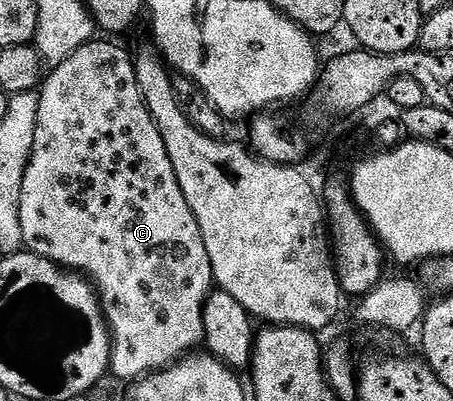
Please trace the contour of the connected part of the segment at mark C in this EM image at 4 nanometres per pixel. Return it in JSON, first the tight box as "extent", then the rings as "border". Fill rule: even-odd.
{"extent":[19,40,214,383],"border":[[[87,40],[84,45],[75,51],[78,55],[78,75],[74,75],[74,63],[68,59],[53,68],[54,79],[47,78],[39,92],[40,101],[38,119],[36,123],[34,145],[22,183],[19,199],[19,223],[23,246],[31,253],[46,258],[59,266],[78,272],[97,283],[99,302],[102,307],[106,324],[110,327],[112,348],[110,351],[110,367],[113,376],[118,376],[122,383],[130,383],[130,373],[136,375],[136,369],[151,367],[150,361],[164,361],[173,359],[176,349],[182,349],[189,354],[195,347],[203,344],[206,332],[204,331],[204,311],[206,298],[212,292],[214,272],[212,263],[208,259],[208,251],[204,247],[204,239],[200,235],[200,227],[196,223],[196,215],[192,215],[192,207],[187,203],[184,193],[176,179],[175,167],[171,156],[164,146],[163,136],[156,127],[155,120],[147,109],[147,98],[141,93],[137,75],[135,75],[135,60],[133,56],[116,55],[116,47],[110,41]],[[56,205],[78,205],[78,241],[60,237],[56,229]]]}

